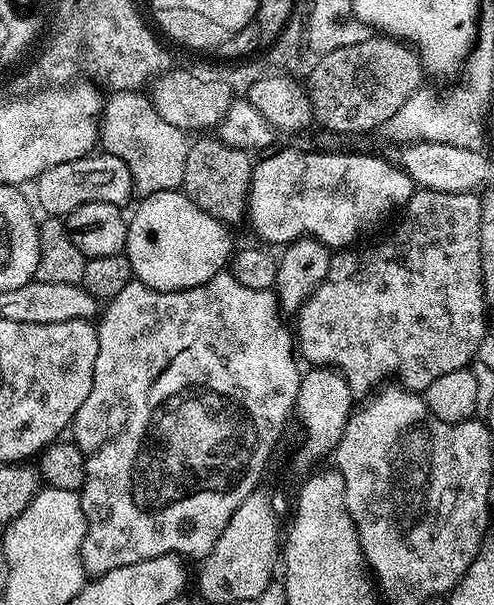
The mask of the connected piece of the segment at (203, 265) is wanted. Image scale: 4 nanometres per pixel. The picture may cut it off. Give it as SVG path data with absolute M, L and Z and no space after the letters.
M182 189L159 191L138 205L129 214L125 253L132 275L150 290L188 290L205 284L228 265L233 253L230 229L197 208Z

